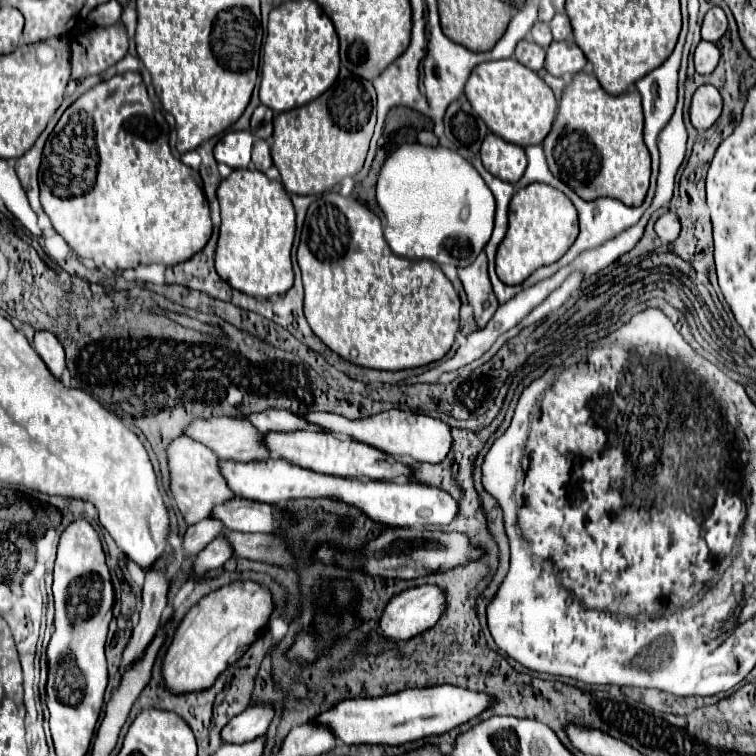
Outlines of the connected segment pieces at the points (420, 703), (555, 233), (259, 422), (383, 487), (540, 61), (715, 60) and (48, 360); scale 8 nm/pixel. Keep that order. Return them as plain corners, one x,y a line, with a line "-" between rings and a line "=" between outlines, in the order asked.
441,684
431,688
409,688
397,694
381,698
355,698
343,700
335,708
323,712
315,722
327,724
335,730
337,738
345,744
391,744
399,746
405,742
415,742
427,736
445,734
461,724
467,724
487,708
491,708
493,698
483,692
471,692
453,684
=
529,184
515,192
509,206
509,230
497,250
497,276
503,284
521,284
541,266
557,262
579,234
573,202
549,184
=
265,410
261,414
251,414
249,422
253,422
261,432
297,432
297,430
317,430
329,432
323,426
315,426
305,418
297,418
297,414
287,410
=
271,458
269,462
249,462
249,464
221,462
221,472
225,474
229,488
239,498
265,502
265,504
285,504
289,500
299,500
299,498
311,498
311,500
333,498
345,502
347,506
355,506
369,520
381,526
409,526
409,528
447,526
459,514
459,504
453,500
449,492
441,488
433,488
417,482
383,482
383,480
359,482
349,478
337,478
337,476
305,470
297,464
285,462
283,458
279,460
=
521,40
515,48
515,58
523,66
539,72
545,64
545,50
541,46
537,46
535,42
531,42
531,40
=
701,42
695,50
695,70
699,74
711,74
719,64
719,48
713,42
=
37,332
35,340
33,340
33,348
41,356
41,360
45,362
49,372
55,378
61,378
61,374
65,370
65,350
59,344
59,340
55,338
55,334
51,334
51,332

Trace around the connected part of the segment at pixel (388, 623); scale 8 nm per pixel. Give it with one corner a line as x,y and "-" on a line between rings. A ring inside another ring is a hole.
423,584
423,586
407,588
407,590
395,594
387,602
387,606
379,618
379,634
381,634
381,638
391,640
391,642
407,642
407,640
431,630
439,622
443,610
445,610
445,604
447,604
447,598
445,598
445,590
441,586

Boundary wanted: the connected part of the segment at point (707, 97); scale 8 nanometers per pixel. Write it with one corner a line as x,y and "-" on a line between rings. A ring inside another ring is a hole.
703,84
693,94
691,102
691,122
697,130
707,130
721,116
723,98
719,90
711,84

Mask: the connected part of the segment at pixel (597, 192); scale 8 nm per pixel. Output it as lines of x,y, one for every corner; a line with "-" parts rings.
577,72
573,76
573,82
563,90
557,110
557,120
553,124
553,130
547,134
543,148
553,176
561,178
583,200
613,196
621,200
625,206
635,208
643,204
651,178
651,154
643,142
643,108
641,108
641,94
637,88
621,96
611,96
601,88
595,74

